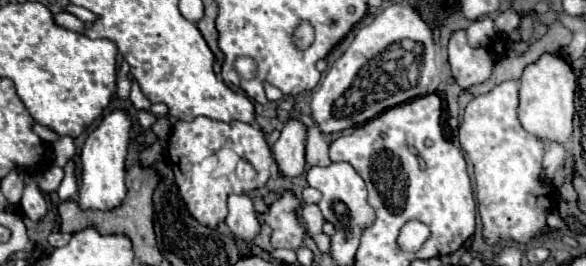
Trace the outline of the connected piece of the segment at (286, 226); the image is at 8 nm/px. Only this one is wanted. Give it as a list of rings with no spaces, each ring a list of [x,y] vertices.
[[[286,192],[274,202],[264,216],[264,222],[272,226],[272,246],[296,250],[304,238],[304,228],[296,220],[296,208],[300,206],[294,192]]]

